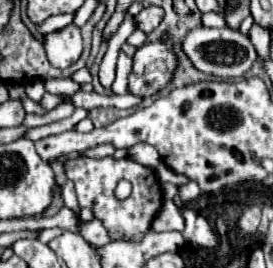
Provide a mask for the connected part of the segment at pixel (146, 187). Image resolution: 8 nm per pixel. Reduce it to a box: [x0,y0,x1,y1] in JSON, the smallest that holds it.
[63,155,163,241]

